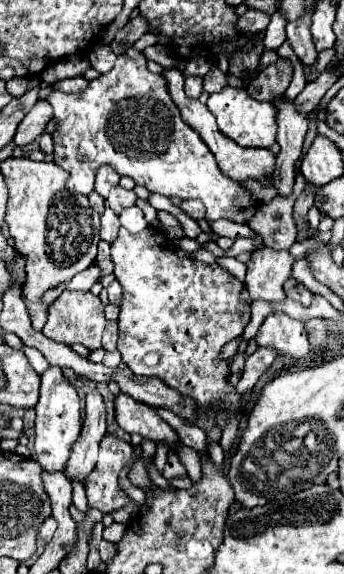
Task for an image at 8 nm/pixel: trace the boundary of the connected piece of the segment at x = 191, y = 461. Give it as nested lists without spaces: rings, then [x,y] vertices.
[[[183,443],[176,447],[176,453],[185,466],[189,478],[194,483],[198,482],[202,475],[201,461],[198,453]]]

